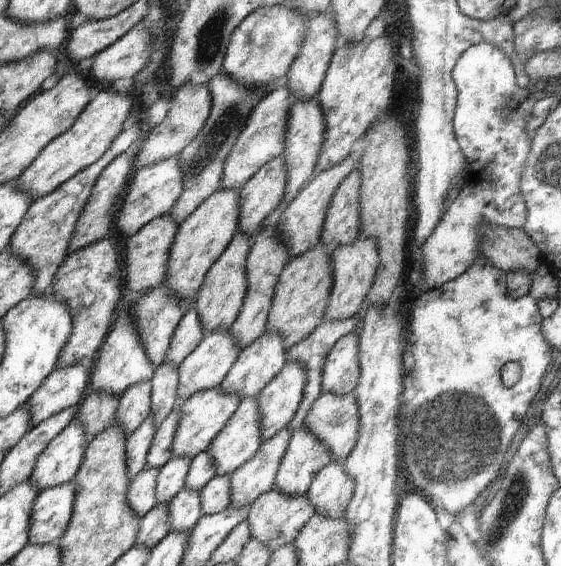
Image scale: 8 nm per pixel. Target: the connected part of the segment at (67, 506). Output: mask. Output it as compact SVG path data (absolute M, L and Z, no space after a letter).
M73 481L39 491L30 509L30 545L58 542L72 517L74 493Z

